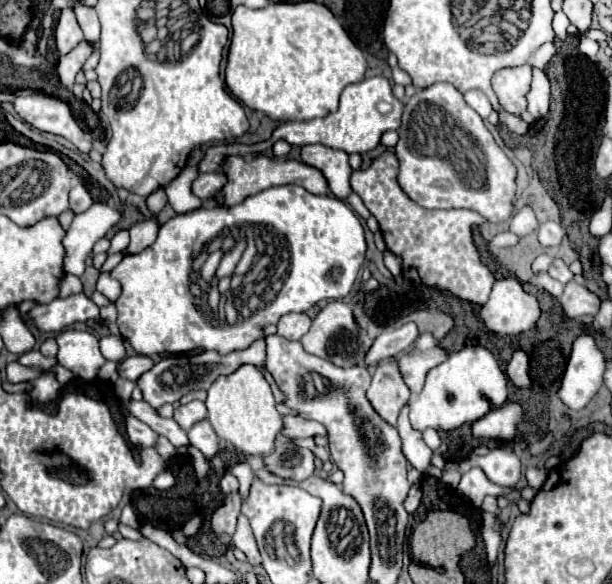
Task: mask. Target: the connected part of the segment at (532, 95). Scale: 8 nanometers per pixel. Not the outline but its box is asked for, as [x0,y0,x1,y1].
[527,69,549,119]

